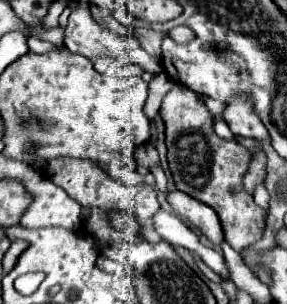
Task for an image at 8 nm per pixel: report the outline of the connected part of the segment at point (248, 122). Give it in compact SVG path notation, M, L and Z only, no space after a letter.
M243 98L231 100L225 110L223 110L223 120L227 122L227 126L231 128L231 132L235 136L245 136L245 138L253 138L257 142L267 142L269 136L265 132L263 122L257 118L253 104L249 104Z

